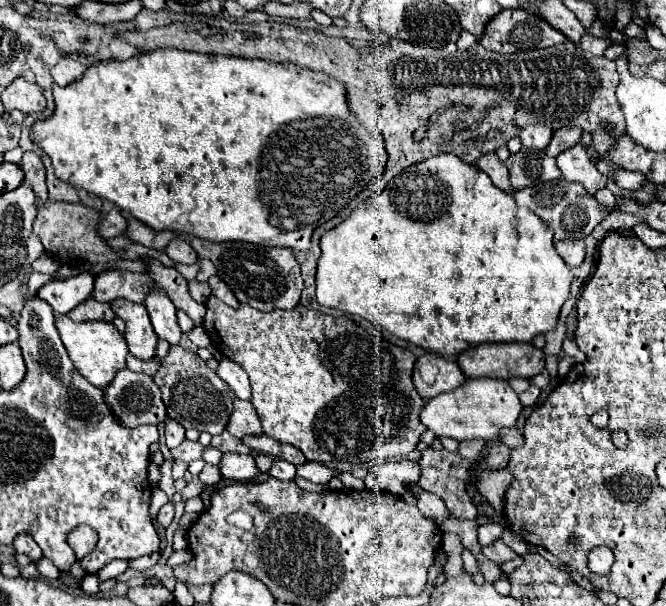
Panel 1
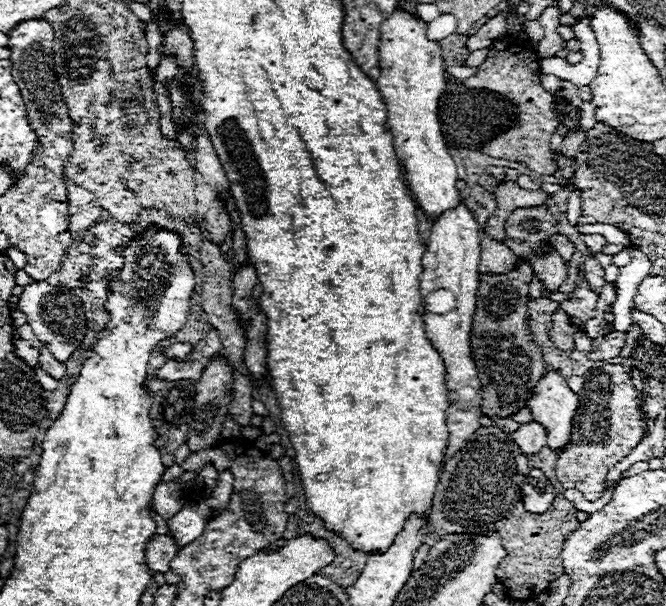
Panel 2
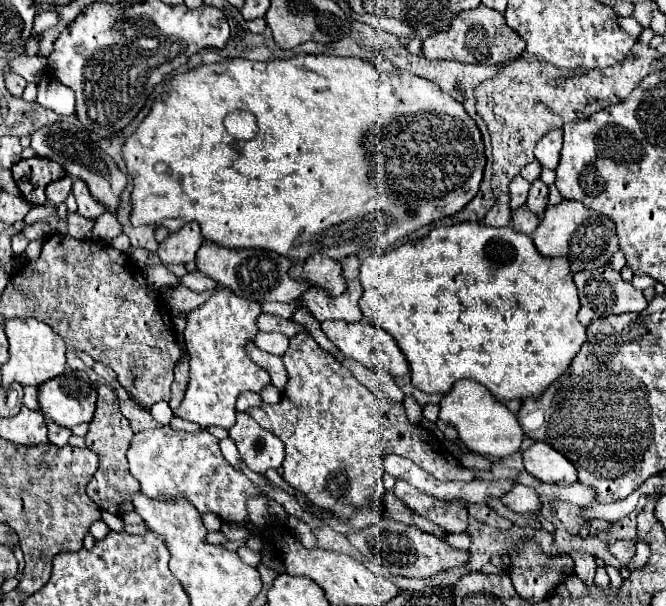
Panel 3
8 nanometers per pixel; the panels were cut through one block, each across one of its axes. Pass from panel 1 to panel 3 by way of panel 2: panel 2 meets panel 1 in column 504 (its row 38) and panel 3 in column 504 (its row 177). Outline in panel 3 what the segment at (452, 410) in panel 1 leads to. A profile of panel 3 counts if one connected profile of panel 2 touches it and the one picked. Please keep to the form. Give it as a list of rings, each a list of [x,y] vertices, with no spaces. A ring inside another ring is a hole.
[[[458,380],[440,402],[440,420],[458,430],[458,438],[472,450],[496,458],[506,458],[520,450],[524,432],[516,416],[498,402],[482,384],[474,380]]]

